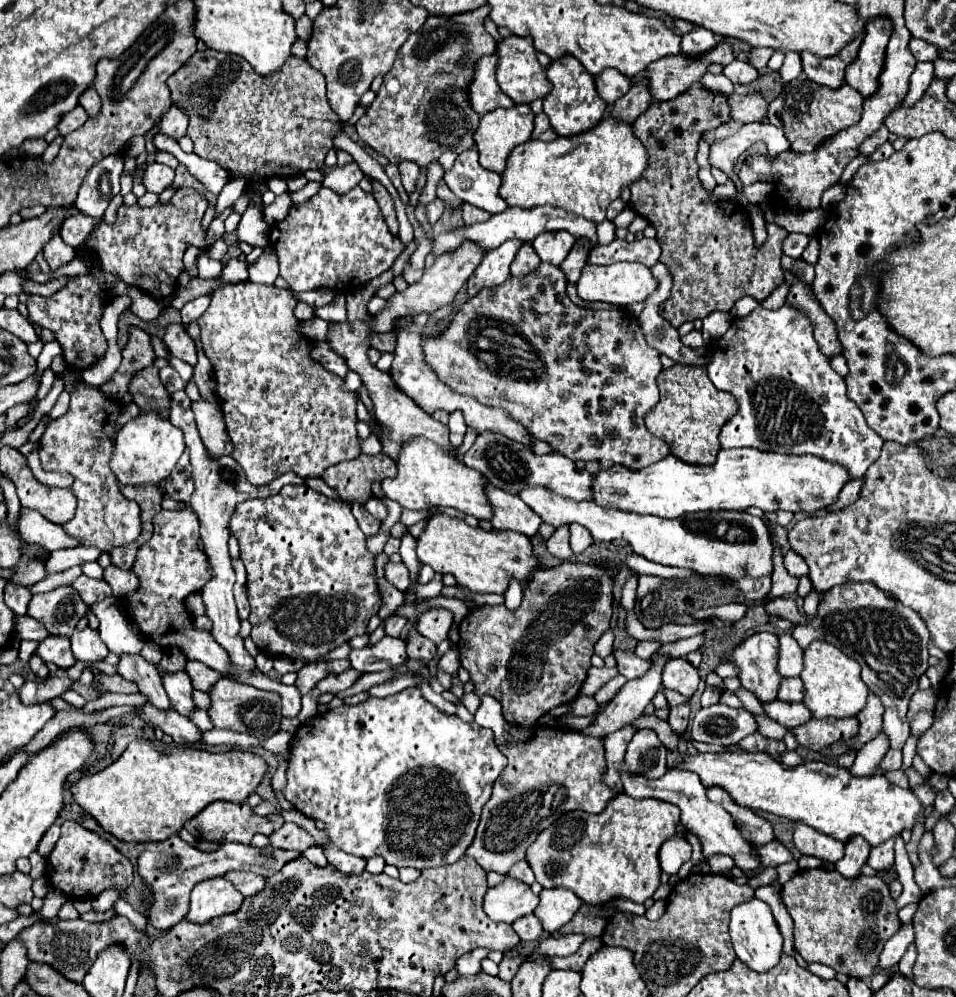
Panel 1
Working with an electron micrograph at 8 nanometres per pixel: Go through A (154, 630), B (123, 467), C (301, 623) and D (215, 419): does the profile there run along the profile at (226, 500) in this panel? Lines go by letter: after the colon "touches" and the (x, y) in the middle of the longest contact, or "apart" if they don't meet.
A: touches (225, 649)
B: touches (182, 432)
C: touches (258, 497)
D: touches (200, 435)

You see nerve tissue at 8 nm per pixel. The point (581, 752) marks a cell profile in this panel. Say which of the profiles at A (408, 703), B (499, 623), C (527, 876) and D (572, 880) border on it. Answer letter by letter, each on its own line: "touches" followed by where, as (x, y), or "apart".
A: touches (494, 781)
B: touches (503, 716)
C: touches (514, 864)
D: touches (567, 812)

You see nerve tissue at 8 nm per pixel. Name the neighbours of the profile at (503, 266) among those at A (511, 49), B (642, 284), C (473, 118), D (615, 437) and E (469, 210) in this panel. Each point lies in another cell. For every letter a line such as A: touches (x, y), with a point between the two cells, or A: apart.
A: apart
B: apart
C: apart
D: touches (491, 287)
E: apart

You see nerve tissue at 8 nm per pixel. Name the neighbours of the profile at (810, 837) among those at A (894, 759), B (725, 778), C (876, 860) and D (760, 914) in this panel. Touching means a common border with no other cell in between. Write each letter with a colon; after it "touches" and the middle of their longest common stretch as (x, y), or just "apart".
A: apart
B: touches (820, 830)
C: apart
D: apart

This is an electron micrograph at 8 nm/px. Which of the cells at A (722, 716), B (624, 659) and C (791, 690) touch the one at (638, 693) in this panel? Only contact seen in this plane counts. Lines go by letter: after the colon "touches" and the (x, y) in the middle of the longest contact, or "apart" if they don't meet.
A: apart
B: touches (643, 674)
C: apart

